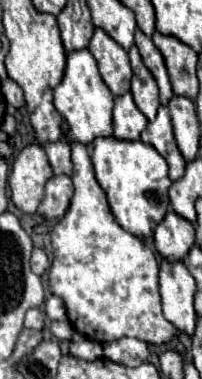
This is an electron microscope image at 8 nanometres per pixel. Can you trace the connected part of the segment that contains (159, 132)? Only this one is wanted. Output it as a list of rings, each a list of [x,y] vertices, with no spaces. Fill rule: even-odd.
[[[160,106],[156,120],[148,122],[148,126],[142,130],[142,142],[152,144],[164,156],[164,160],[170,166],[170,172],[168,172],[170,180],[178,180],[184,174],[186,160],[180,154],[180,150],[176,146],[176,140],[174,140],[168,106]]]

